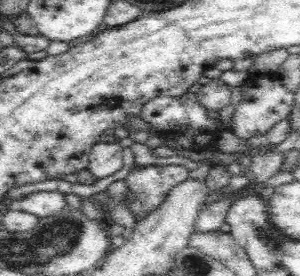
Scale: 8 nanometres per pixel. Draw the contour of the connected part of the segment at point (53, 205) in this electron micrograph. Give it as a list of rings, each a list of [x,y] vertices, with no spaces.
[[[38,191],[29,193],[16,203],[16,207],[41,218],[57,216],[68,204],[65,194],[57,191]]]

